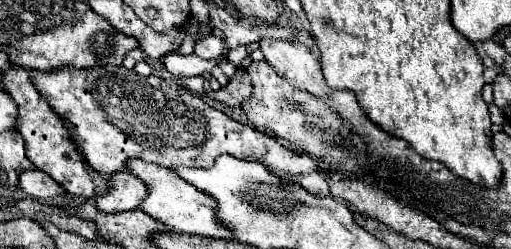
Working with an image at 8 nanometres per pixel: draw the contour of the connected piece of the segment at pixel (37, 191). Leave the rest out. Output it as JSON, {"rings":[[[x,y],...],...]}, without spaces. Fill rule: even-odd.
{"rings":[[[37,168],[35,170],[23,170],[19,174],[19,188],[37,200],[47,200],[47,198],[59,196],[65,192],[57,182],[53,182],[45,172],[41,172]]]}

